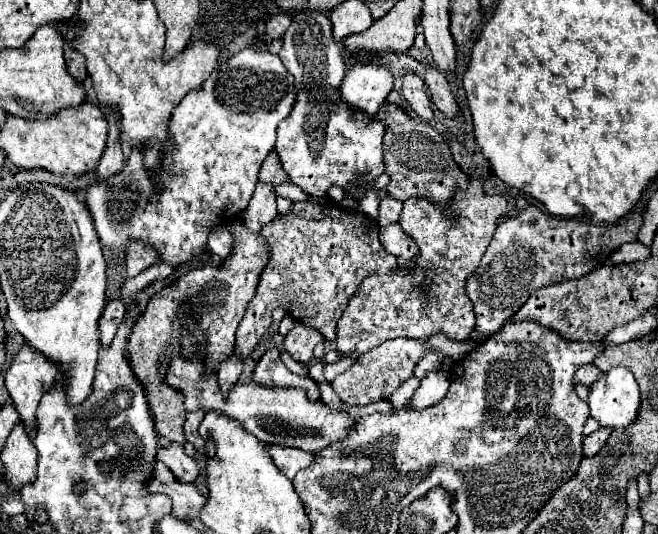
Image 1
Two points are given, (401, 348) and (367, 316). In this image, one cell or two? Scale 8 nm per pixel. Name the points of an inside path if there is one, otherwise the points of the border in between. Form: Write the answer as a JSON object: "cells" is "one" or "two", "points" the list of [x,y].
{"cells":"two","points":[[346,371],[356,364],[357,358],[360,355],[378,347],[378,345],[384,344],[385,340],[407,337],[426,343]]}

